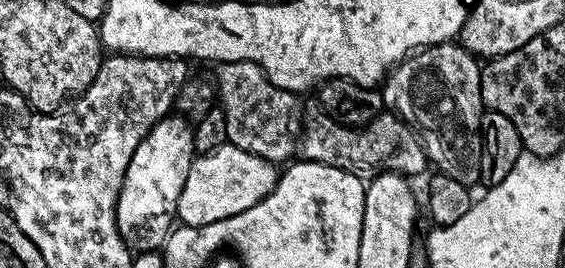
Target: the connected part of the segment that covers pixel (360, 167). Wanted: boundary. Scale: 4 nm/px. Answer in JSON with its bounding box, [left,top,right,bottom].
[299,103,427,178]

